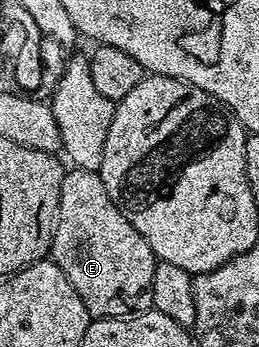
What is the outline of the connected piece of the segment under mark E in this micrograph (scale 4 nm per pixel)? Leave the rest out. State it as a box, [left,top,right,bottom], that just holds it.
[49,168,156,318]

